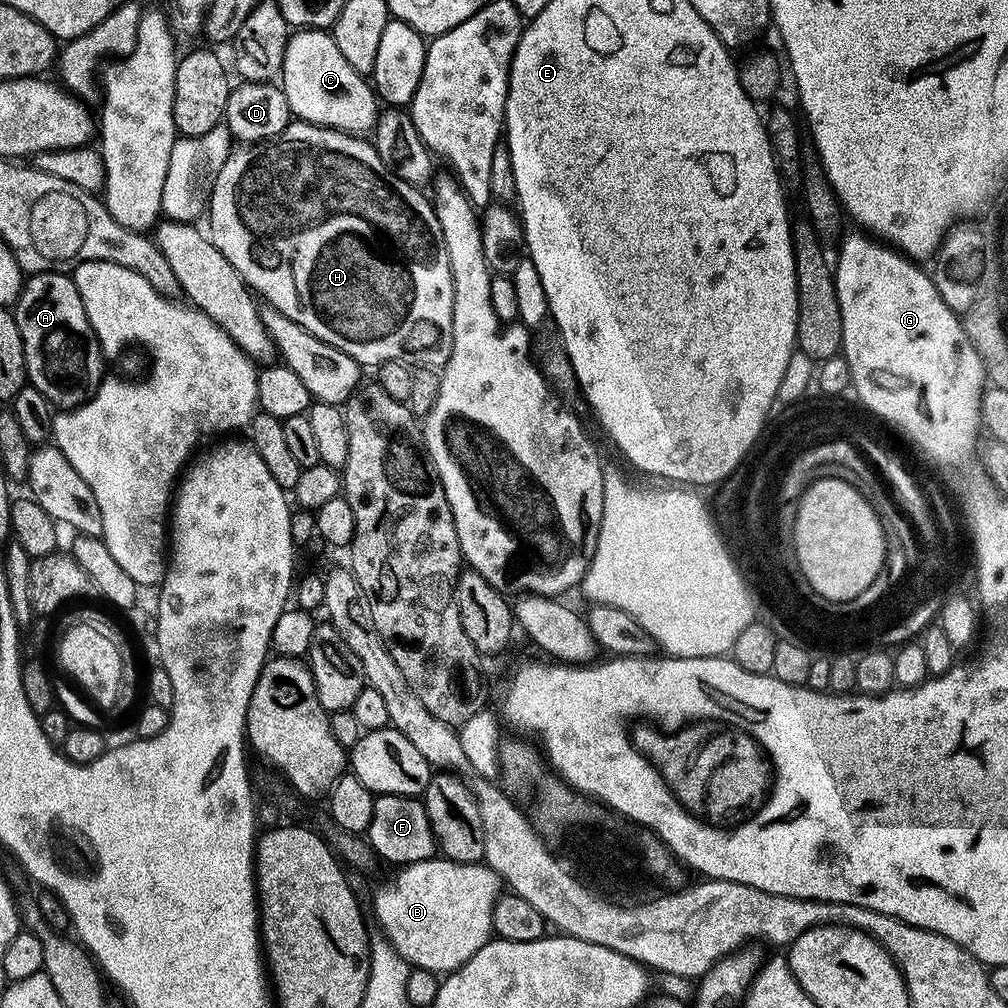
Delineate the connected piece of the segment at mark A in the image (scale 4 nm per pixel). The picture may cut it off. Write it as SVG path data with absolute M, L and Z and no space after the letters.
M66 272L31 273L20 289L20 297L14 305L14 315L25 350L27 383L38 389L49 404L57 409L71 410L80 407L99 388L106 375L106 361L90 326L90 318L86 318L82 294L78 294L75 279Z

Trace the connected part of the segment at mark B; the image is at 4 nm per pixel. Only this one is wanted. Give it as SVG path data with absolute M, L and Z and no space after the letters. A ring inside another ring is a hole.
M433 858L403 865L393 880L376 892L372 900L372 912L380 923L383 939L391 944L400 957L413 969L421 968L437 974L451 974L487 944L493 935L492 911L496 899L502 895L500 875L493 868L479 864L455 864L452 860Z

